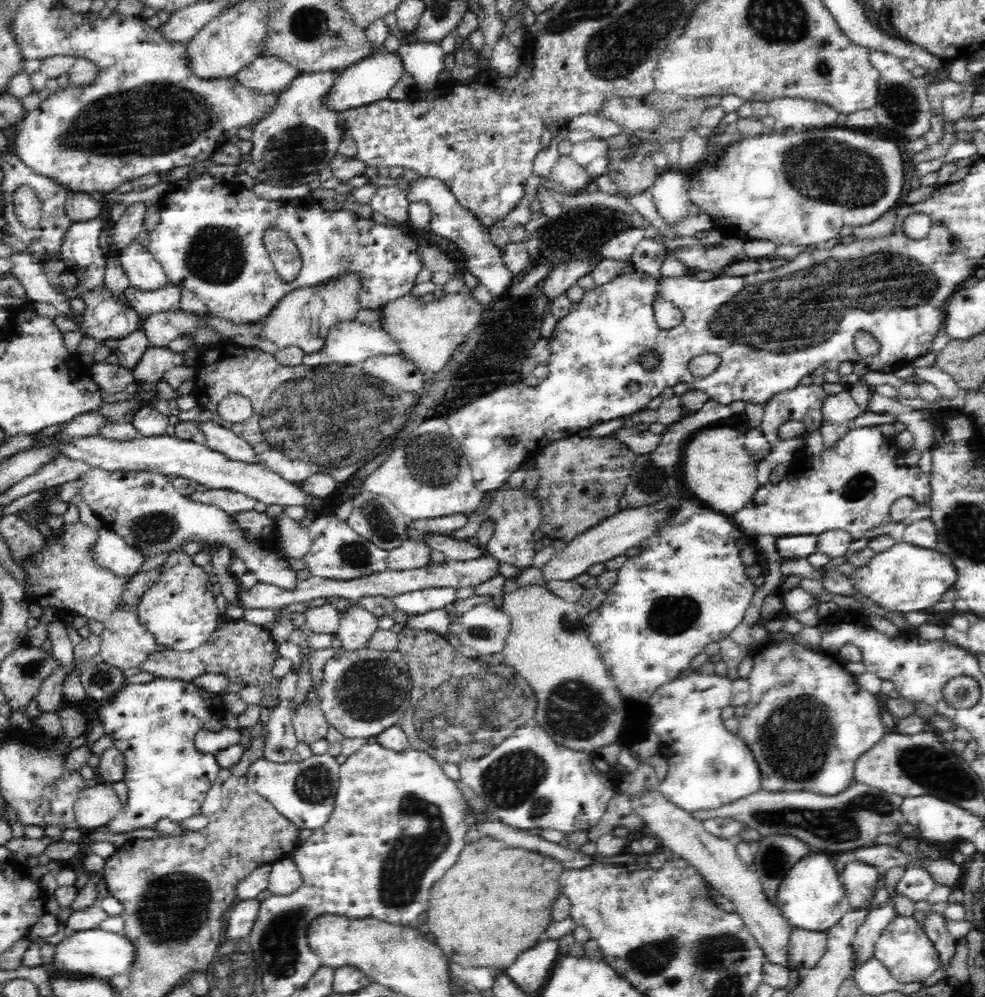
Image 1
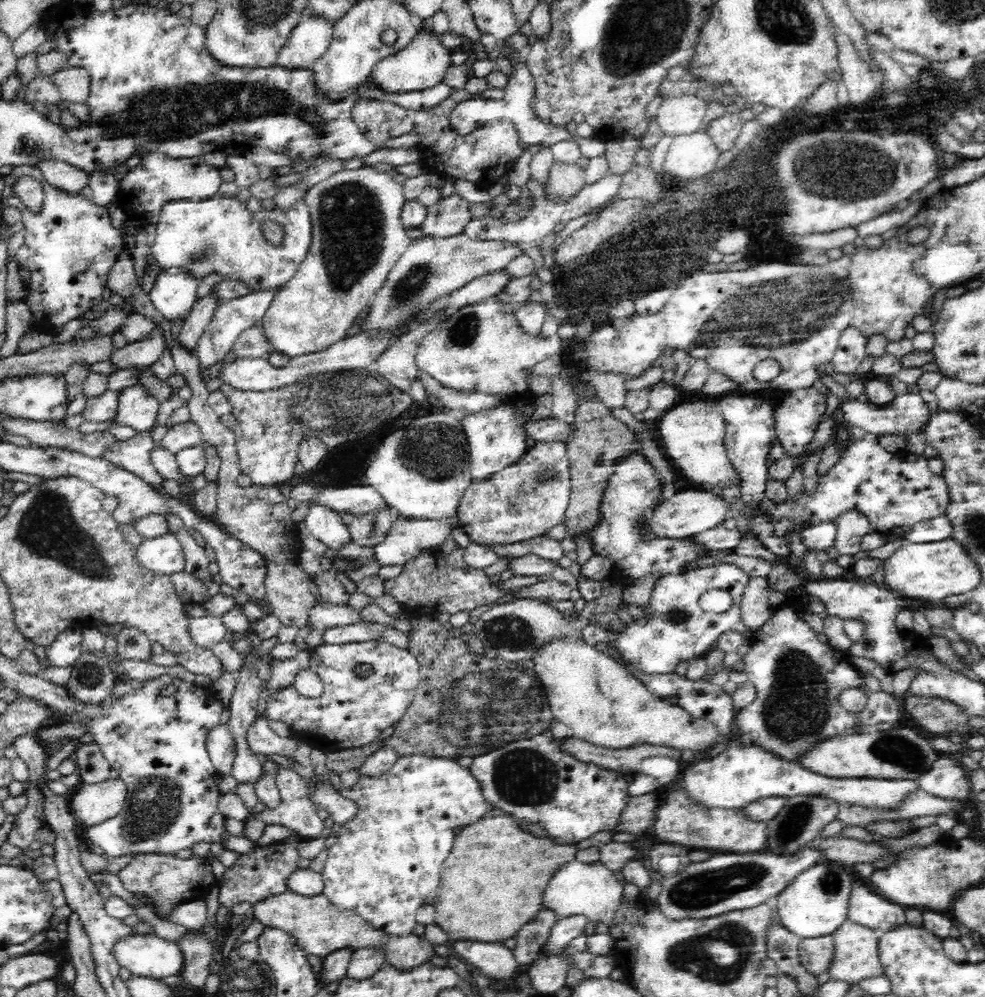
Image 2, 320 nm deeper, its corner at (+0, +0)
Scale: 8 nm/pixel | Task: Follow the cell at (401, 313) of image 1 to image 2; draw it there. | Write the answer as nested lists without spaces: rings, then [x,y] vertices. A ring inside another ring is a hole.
[[[491,296],[463,306],[446,317],[440,327],[427,332],[416,348],[415,361],[420,373],[425,372],[446,388],[485,395],[522,394],[529,390],[528,384],[534,365],[550,358],[552,354],[559,355],[563,342],[558,333],[547,338],[530,336],[520,327],[513,304]]]

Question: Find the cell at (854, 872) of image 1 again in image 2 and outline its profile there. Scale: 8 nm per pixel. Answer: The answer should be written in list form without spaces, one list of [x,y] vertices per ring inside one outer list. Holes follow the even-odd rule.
[[[860,879],[852,884],[847,919],[879,933],[889,932],[907,922],[904,907],[870,891]]]

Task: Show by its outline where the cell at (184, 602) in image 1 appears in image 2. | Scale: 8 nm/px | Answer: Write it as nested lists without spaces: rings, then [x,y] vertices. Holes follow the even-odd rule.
[[[185,615],[185,630],[189,634],[189,640],[206,650],[214,644],[224,641],[224,626],[221,617],[188,617]]]

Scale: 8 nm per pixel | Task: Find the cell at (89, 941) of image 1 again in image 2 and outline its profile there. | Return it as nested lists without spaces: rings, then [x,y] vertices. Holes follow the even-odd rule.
[[[152,933],[122,936],[111,947],[111,956],[137,977],[162,979],[181,968],[180,945]]]

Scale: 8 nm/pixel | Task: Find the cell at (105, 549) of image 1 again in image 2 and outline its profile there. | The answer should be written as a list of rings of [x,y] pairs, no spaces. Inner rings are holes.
[[[166,532],[158,538],[146,539],[134,549],[136,549],[134,552],[136,561],[154,573],[170,575],[184,570],[186,564],[184,551],[172,532]]]

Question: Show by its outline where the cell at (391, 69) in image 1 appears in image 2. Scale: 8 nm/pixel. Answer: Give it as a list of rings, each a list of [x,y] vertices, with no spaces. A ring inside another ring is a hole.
[[[430,25],[425,26],[425,31],[422,31],[420,26],[408,46],[398,50],[392,56],[385,56],[380,59],[380,62],[376,62],[376,66],[369,72],[367,80],[373,88],[386,93],[407,93],[436,86],[438,82],[444,82],[448,68],[454,65],[451,51],[440,43],[438,33]]]

